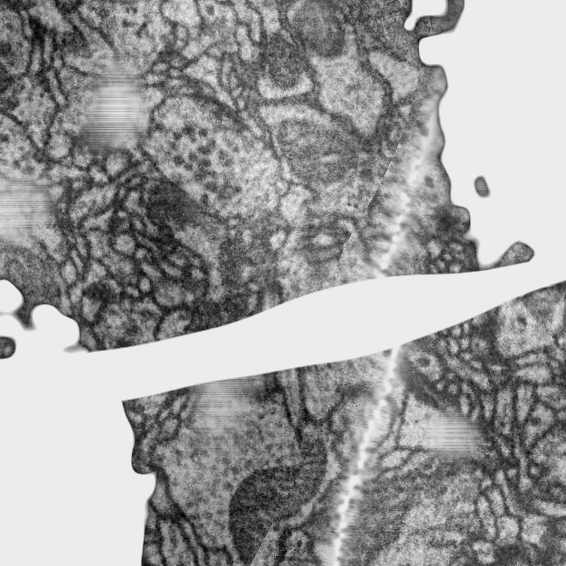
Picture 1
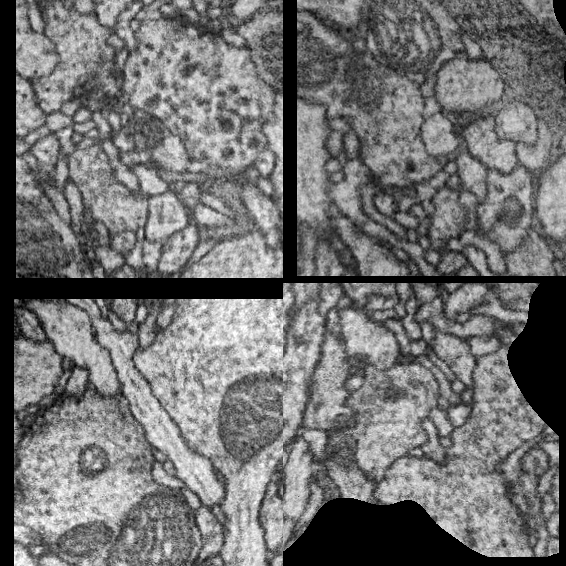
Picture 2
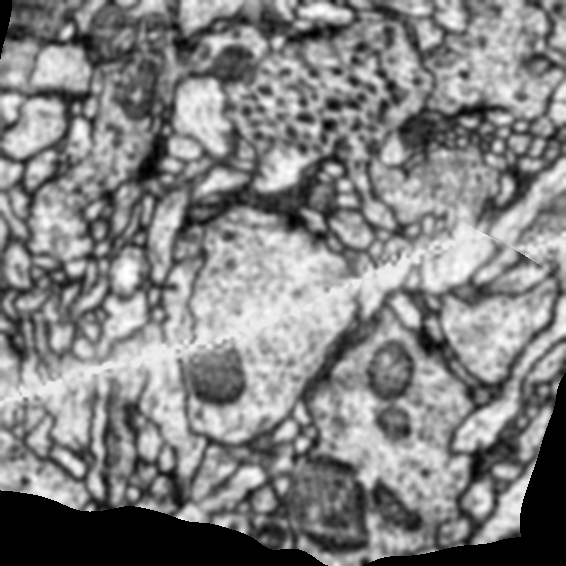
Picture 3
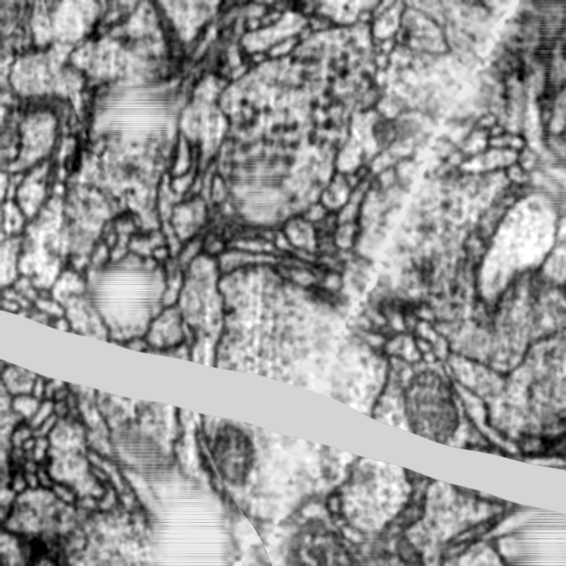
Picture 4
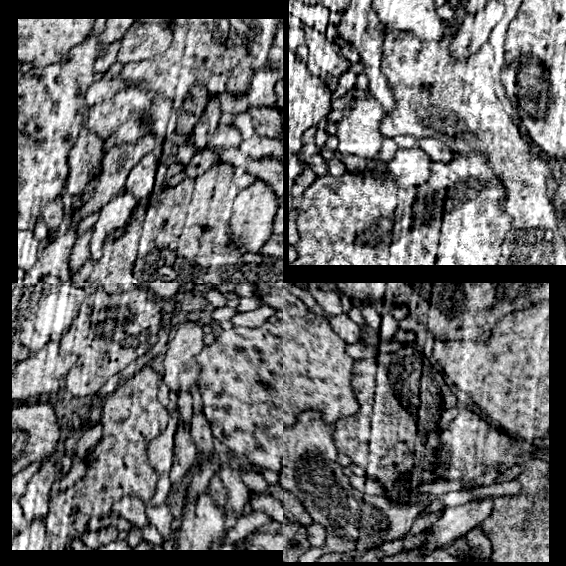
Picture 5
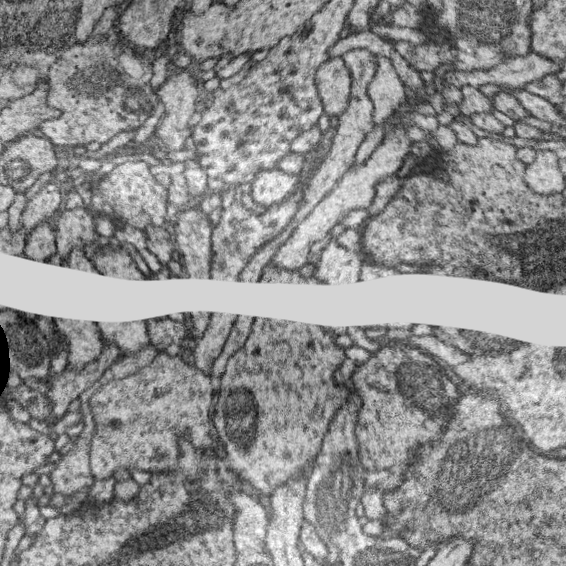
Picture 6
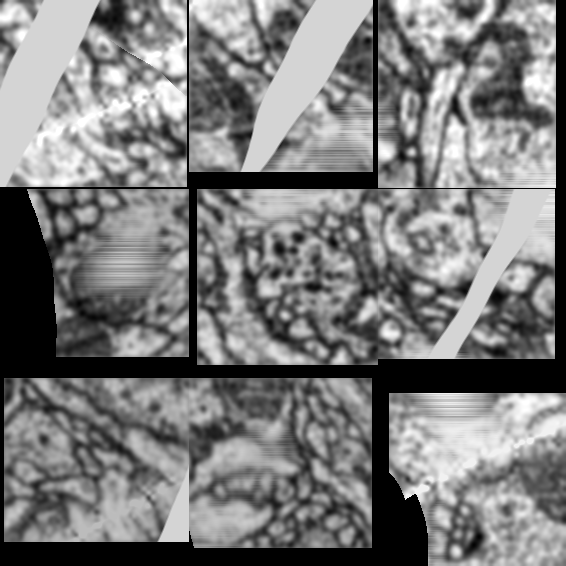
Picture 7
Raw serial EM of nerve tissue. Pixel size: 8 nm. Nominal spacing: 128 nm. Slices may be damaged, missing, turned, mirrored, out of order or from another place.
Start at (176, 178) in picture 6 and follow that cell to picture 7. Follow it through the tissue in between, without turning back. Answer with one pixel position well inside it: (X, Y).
(390, 332)

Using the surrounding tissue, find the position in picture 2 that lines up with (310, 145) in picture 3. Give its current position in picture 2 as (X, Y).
(210, 158)

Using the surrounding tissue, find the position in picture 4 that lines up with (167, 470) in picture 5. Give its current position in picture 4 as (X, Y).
(176, 208)

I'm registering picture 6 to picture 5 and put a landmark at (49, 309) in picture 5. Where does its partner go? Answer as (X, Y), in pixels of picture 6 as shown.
(19, 69)

